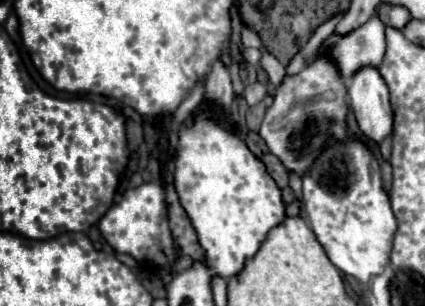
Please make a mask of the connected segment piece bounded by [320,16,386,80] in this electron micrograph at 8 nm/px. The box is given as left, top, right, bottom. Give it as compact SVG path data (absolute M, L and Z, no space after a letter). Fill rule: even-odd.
M372 16L348 36L332 34L320 50L330 52L330 58L338 64L342 76L350 80L356 70L362 70L364 66L380 66L386 50L384 24L378 16Z

